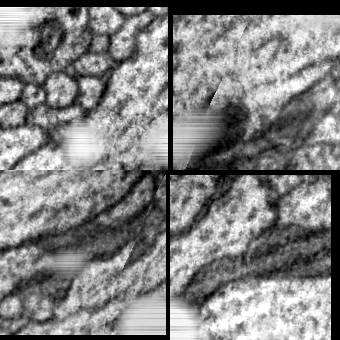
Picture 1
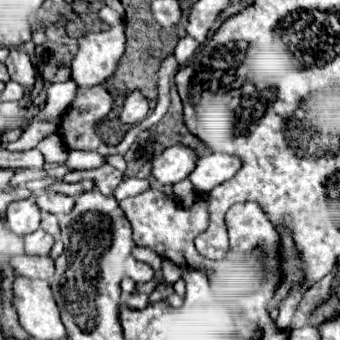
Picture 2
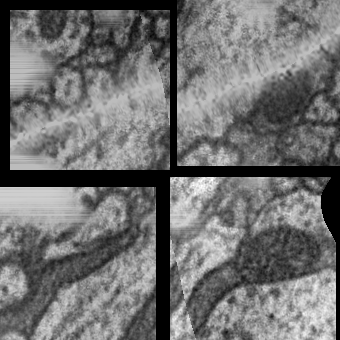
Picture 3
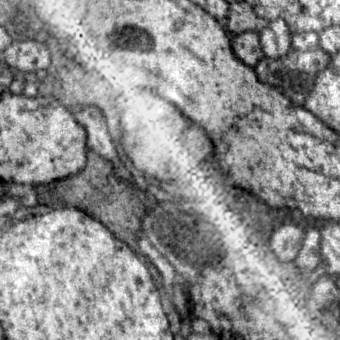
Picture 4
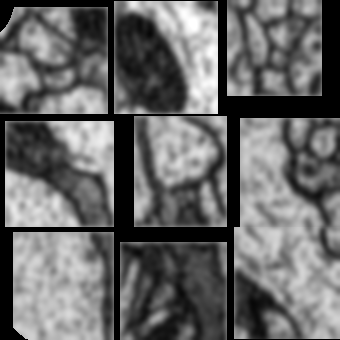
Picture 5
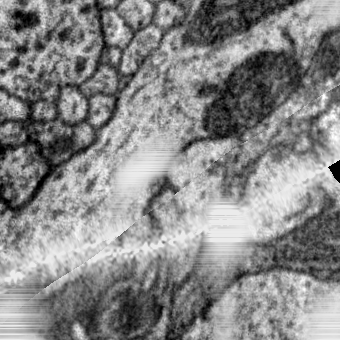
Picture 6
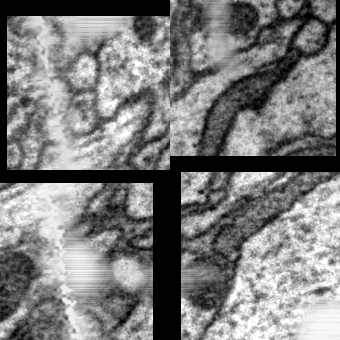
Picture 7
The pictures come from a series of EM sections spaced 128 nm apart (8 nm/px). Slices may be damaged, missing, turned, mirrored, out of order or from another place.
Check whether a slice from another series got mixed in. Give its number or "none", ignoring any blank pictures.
2

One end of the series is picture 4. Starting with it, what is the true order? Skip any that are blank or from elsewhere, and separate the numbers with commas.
4, 6, 5, 1, 3, 7

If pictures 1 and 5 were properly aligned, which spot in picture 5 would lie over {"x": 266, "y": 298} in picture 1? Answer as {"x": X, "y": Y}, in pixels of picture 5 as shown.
{"x": 28, "y": 200}

